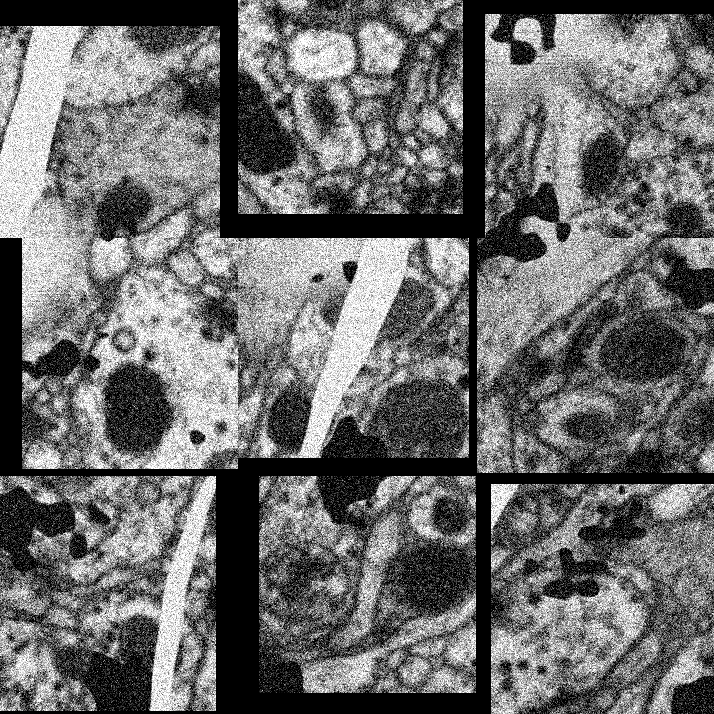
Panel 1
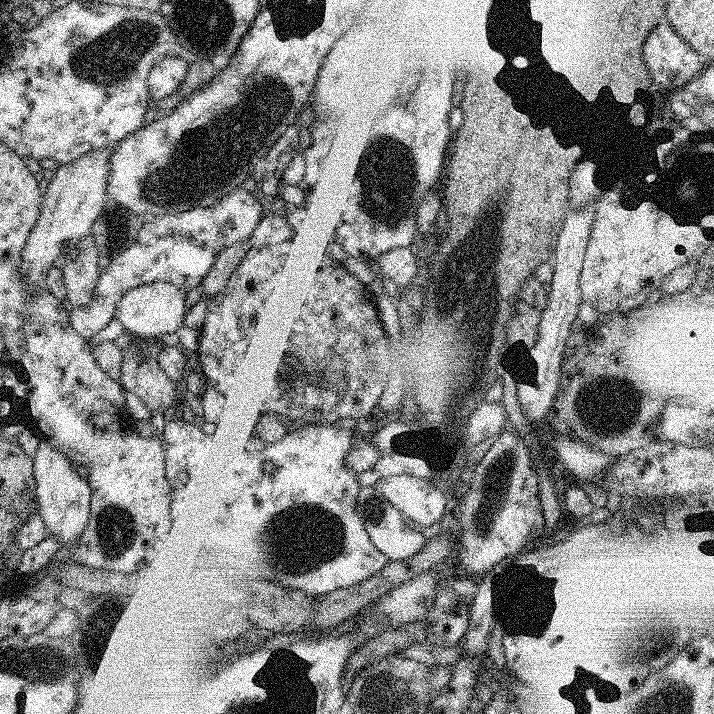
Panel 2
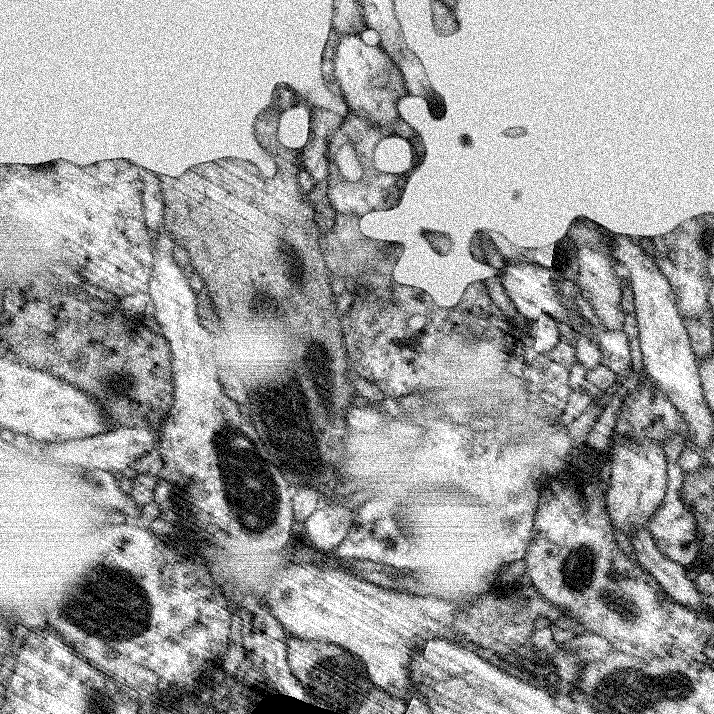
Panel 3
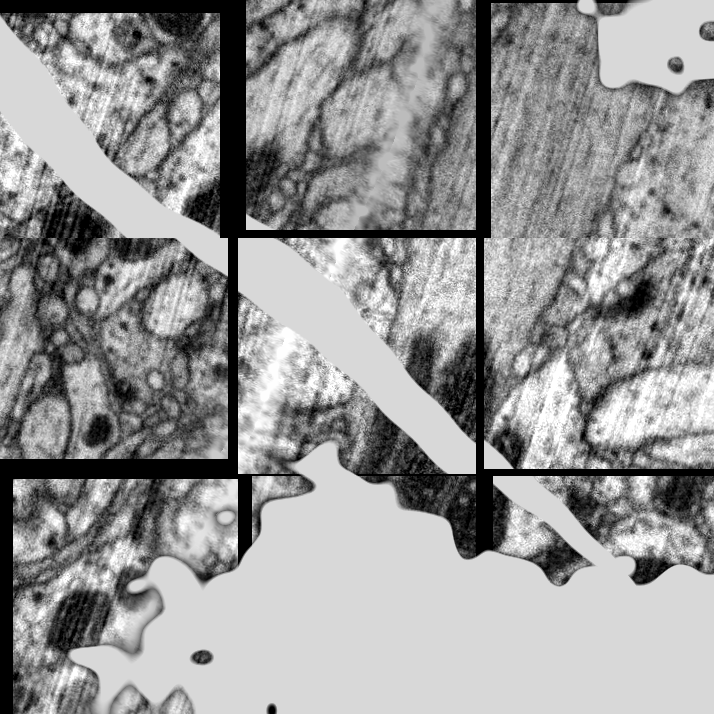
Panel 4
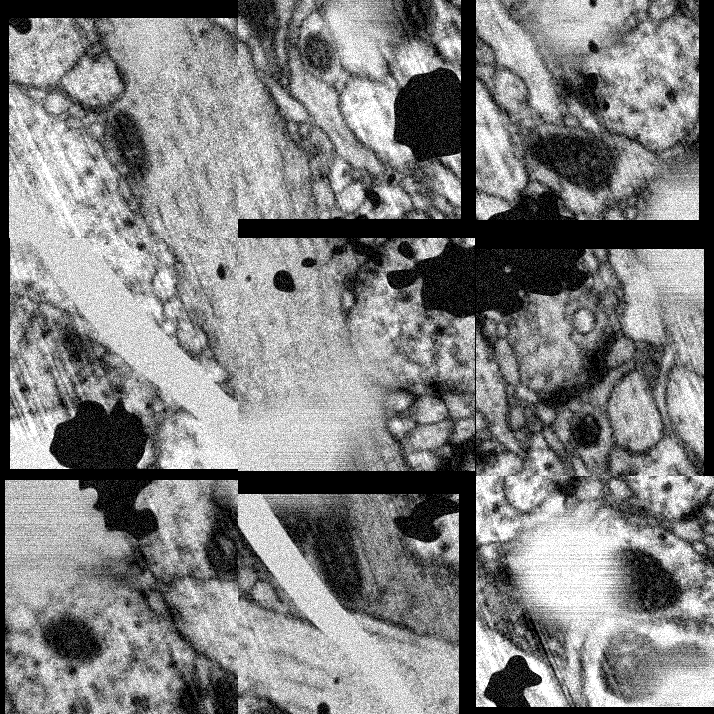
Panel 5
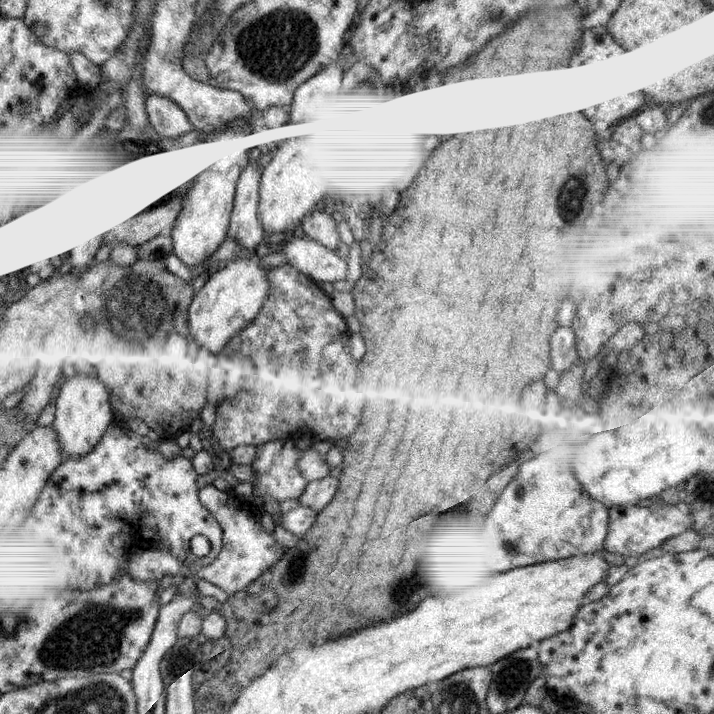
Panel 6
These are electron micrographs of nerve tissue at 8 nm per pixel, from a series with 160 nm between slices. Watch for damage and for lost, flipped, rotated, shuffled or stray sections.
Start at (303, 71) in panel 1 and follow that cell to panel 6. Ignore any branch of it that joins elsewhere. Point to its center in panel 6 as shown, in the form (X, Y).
(229, 300)

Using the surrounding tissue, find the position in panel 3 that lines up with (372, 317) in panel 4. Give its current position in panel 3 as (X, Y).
(371, 334)

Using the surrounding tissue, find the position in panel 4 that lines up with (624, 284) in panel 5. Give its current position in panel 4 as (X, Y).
(63, 286)

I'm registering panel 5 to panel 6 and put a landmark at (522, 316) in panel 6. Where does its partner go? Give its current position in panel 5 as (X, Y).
(193, 263)

